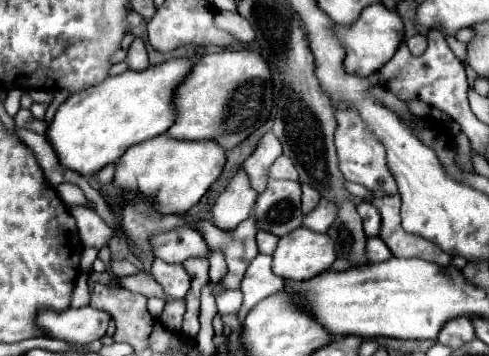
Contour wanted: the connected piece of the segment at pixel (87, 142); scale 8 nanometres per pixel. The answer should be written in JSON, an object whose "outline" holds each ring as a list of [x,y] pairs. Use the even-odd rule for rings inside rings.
{"outline":[[[173,58],[143,72],[127,70],[89,90],[71,94],[55,112],[47,130],[47,140],[53,146],[59,164],[77,174],[93,176],[103,166],[117,162],[129,146],[163,134],[173,124],[173,110],[169,106],[173,86],[177,86],[181,76],[185,78],[189,64],[191,60]]]}

